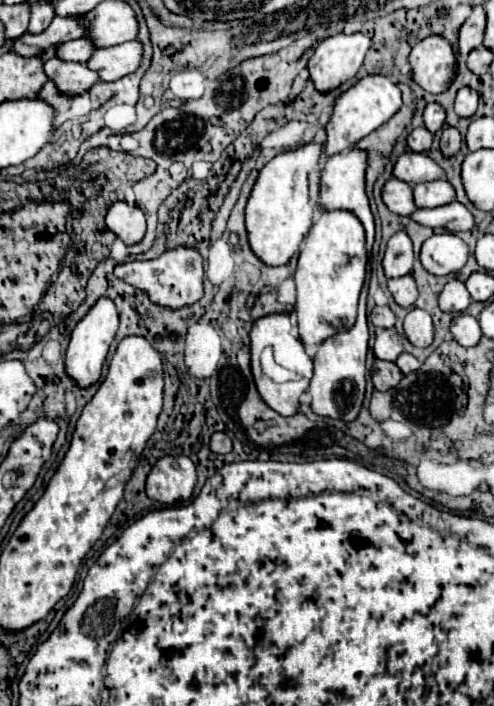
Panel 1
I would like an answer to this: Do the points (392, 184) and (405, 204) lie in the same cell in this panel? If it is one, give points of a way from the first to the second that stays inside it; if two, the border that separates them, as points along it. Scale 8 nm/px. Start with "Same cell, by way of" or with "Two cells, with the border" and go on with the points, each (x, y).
Same cell, by way of (398, 194)

